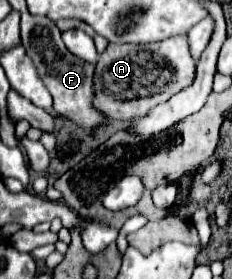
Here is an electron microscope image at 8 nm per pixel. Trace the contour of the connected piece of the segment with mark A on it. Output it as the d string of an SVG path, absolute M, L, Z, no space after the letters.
M178 35L158 43L148 45L118 45L110 43L104 53L100 53L94 91L96 107L114 119L134 119L146 115L158 103L168 101L174 93L192 85L196 77L196 61L188 49L188 37Z

